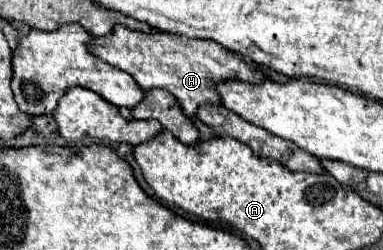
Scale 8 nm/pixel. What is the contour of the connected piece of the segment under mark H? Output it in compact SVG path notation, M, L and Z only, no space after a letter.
M118 26L114 28L112 36L94 38L90 50L96 52L96 56L104 62L128 72L142 90L168 90L182 104L182 110L188 118L196 118L198 108L204 104L222 104L218 82L242 80L248 84L260 84L262 80L268 80L264 72L254 70L238 54L222 48L214 40L196 40L172 34L146 34Z

